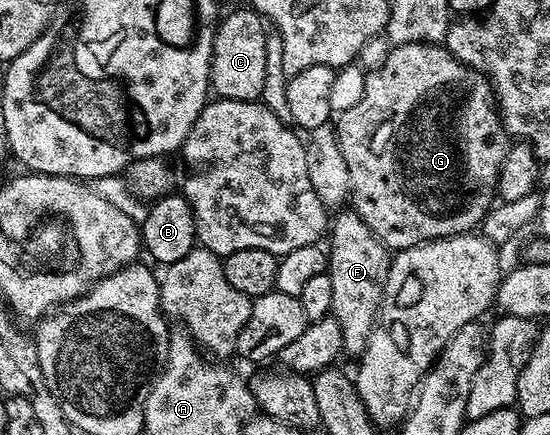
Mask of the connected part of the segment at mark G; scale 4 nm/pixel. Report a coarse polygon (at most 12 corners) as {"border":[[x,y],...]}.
{"border":[[399,44],[336,120],[387,248],[477,229],[512,140],[445,46]]}

